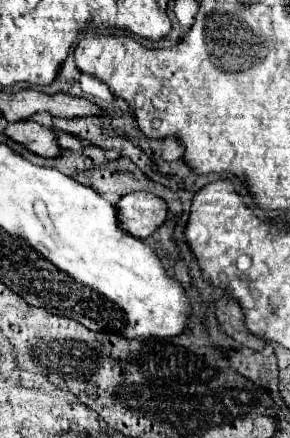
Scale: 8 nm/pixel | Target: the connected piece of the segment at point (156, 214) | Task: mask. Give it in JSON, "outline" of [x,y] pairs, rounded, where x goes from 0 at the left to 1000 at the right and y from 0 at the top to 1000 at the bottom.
{"outline":[[[503,436],[428,445],[400,463],[400,477],[414,486],[421,523],[476,546],[517,541],[572,505],[579,491],[572,459]]]}

